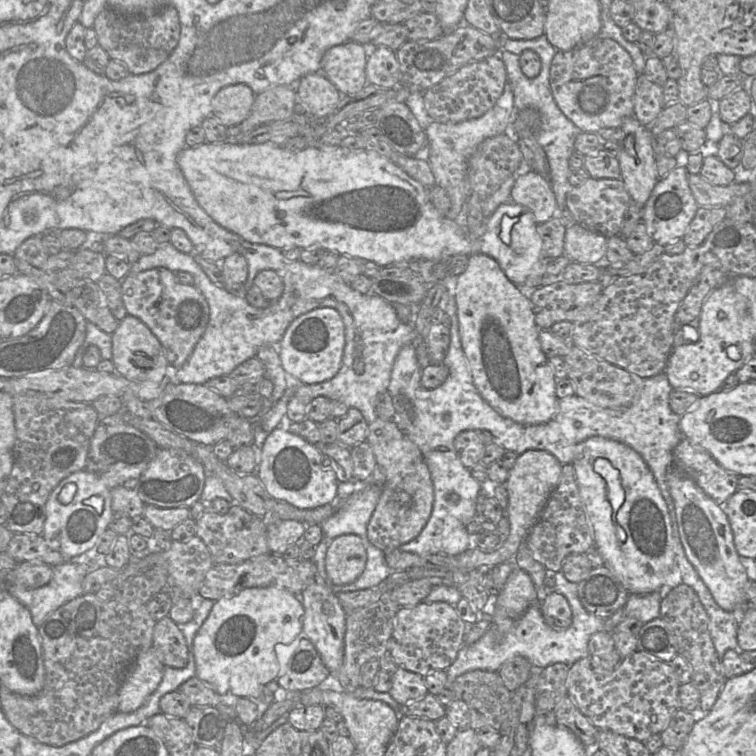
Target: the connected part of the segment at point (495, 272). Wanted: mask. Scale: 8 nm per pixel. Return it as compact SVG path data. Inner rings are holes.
M474 253L469 256L468 264L465 271L460 274L456 279L455 298L457 304L459 333L462 348L469 364L474 385L482 398L492 408L494 408L501 417L514 423L524 425L538 425L549 422L557 412L558 398L556 396L556 378L554 376L553 368L549 362L549 358L541 349L539 341L540 329L536 325L535 314L533 312L532 304L527 296L527 293L523 293L514 283L512 283L507 278L497 261L495 261L492 257L482 253Z

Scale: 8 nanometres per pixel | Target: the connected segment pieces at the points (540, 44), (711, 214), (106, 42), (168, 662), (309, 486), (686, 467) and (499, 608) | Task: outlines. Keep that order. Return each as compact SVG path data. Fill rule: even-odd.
M545 34L531 40L515 40L504 37L502 50L499 53L503 60L508 82L511 84L514 94L516 111L527 108L535 109L539 113L539 123L535 133L538 143L543 147L548 163L548 180L556 197L558 211L567 209L566 197L572 185L569 183L569 159L575 151L575 139L582 131L570 120L558 107L550 87L550 67L557 49L550 44ZM524 50L532 50L537 53L541 60L541 71L535 78L528 78L521 70L519 55Z
M698 207L682 241L686 247L696 247L704 242L706 237L726 215L726 207Z
M169 4L146 17L127 16L105 7L97 15L92 29L97 34L98 45L112 60L123 63L132 75L155 70L170 56L180 37L178 12Z
M168 616L156 622L152 649L164 666L180 669L188 662L188 648L179 626Z
M285 428L269 433L262 448L257 477L266 491L276 500L299 509L314 509L337 499L339 481L331 463L316 446Z
M682 437L672 454L672 468L691 478L719 506L738 490L739 476L727 471L689 439Z
M515 567L504 587L498 592L495 613L504 613L507 617L517 620L537 600L539 594L531 576L525 570Z

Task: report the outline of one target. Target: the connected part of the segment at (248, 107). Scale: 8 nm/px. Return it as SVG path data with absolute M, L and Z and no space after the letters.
M245 84L228 85L212 99L212 114L225 127L242 123L251 113L255 93Z

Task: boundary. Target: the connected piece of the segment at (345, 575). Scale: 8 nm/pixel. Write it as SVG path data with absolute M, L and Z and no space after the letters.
M344 534L331 540L325 558L329 583L347 585L363 573L367 562L366 548L355 534Z

